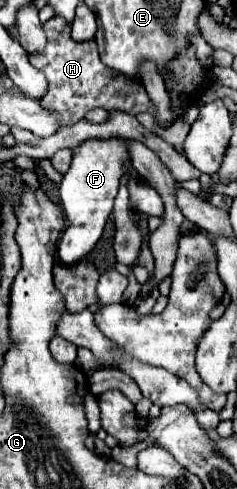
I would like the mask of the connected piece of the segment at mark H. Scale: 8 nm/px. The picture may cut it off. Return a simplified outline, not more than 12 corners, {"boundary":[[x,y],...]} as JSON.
{"boundary":[[59,17],[47,49],[29,57],[49,87],[41,99],[73,125],[95,107],[155,111],[141,81],[99,61],[93,39],[73,41]]}

